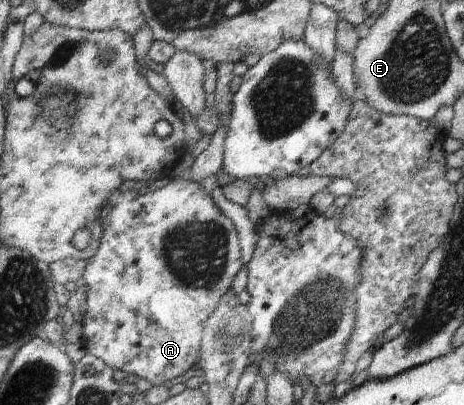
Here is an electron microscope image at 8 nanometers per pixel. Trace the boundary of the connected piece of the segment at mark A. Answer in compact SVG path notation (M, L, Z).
M173 177L166 186L145 194L139 193L138 190L113 191L108 199L107 209L101 223L104 224L105 231L100 241L100 250L97 251L95 257L88 259L89 265L82 275L87 287L88 305L86 314L81 321L83 345L87 353L99 357L113 369L120 369L125 373L133 373L139 378L145 378L153 386L163 386L167 381L173 381L175 377L181 377L189 369L195 368L201 359L201 344L209 318L221 305L225 295L231 291L231 285L244 264L241 258L237 229L235 229L233 221L223 215L211 194L205 191L202 184L179 177Z

